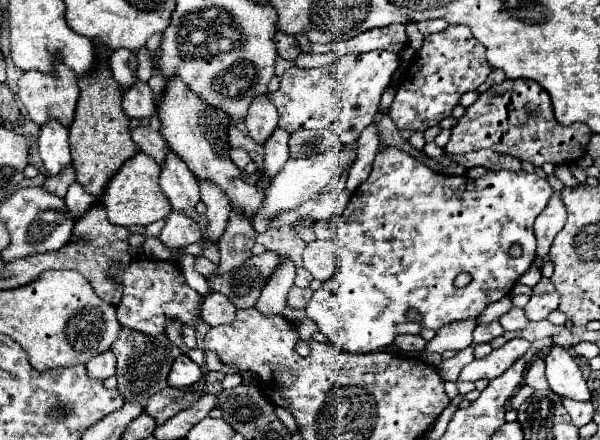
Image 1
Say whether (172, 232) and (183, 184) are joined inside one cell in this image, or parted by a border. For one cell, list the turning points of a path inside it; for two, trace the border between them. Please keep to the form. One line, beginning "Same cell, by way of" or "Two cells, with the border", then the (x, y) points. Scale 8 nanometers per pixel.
Two cells, with the border (172, 210), (184, 211), (185, 213), (187, 213), (187, 215), (193, 217), (193, 219), (196, 219), (201, 224), (202, 232)

